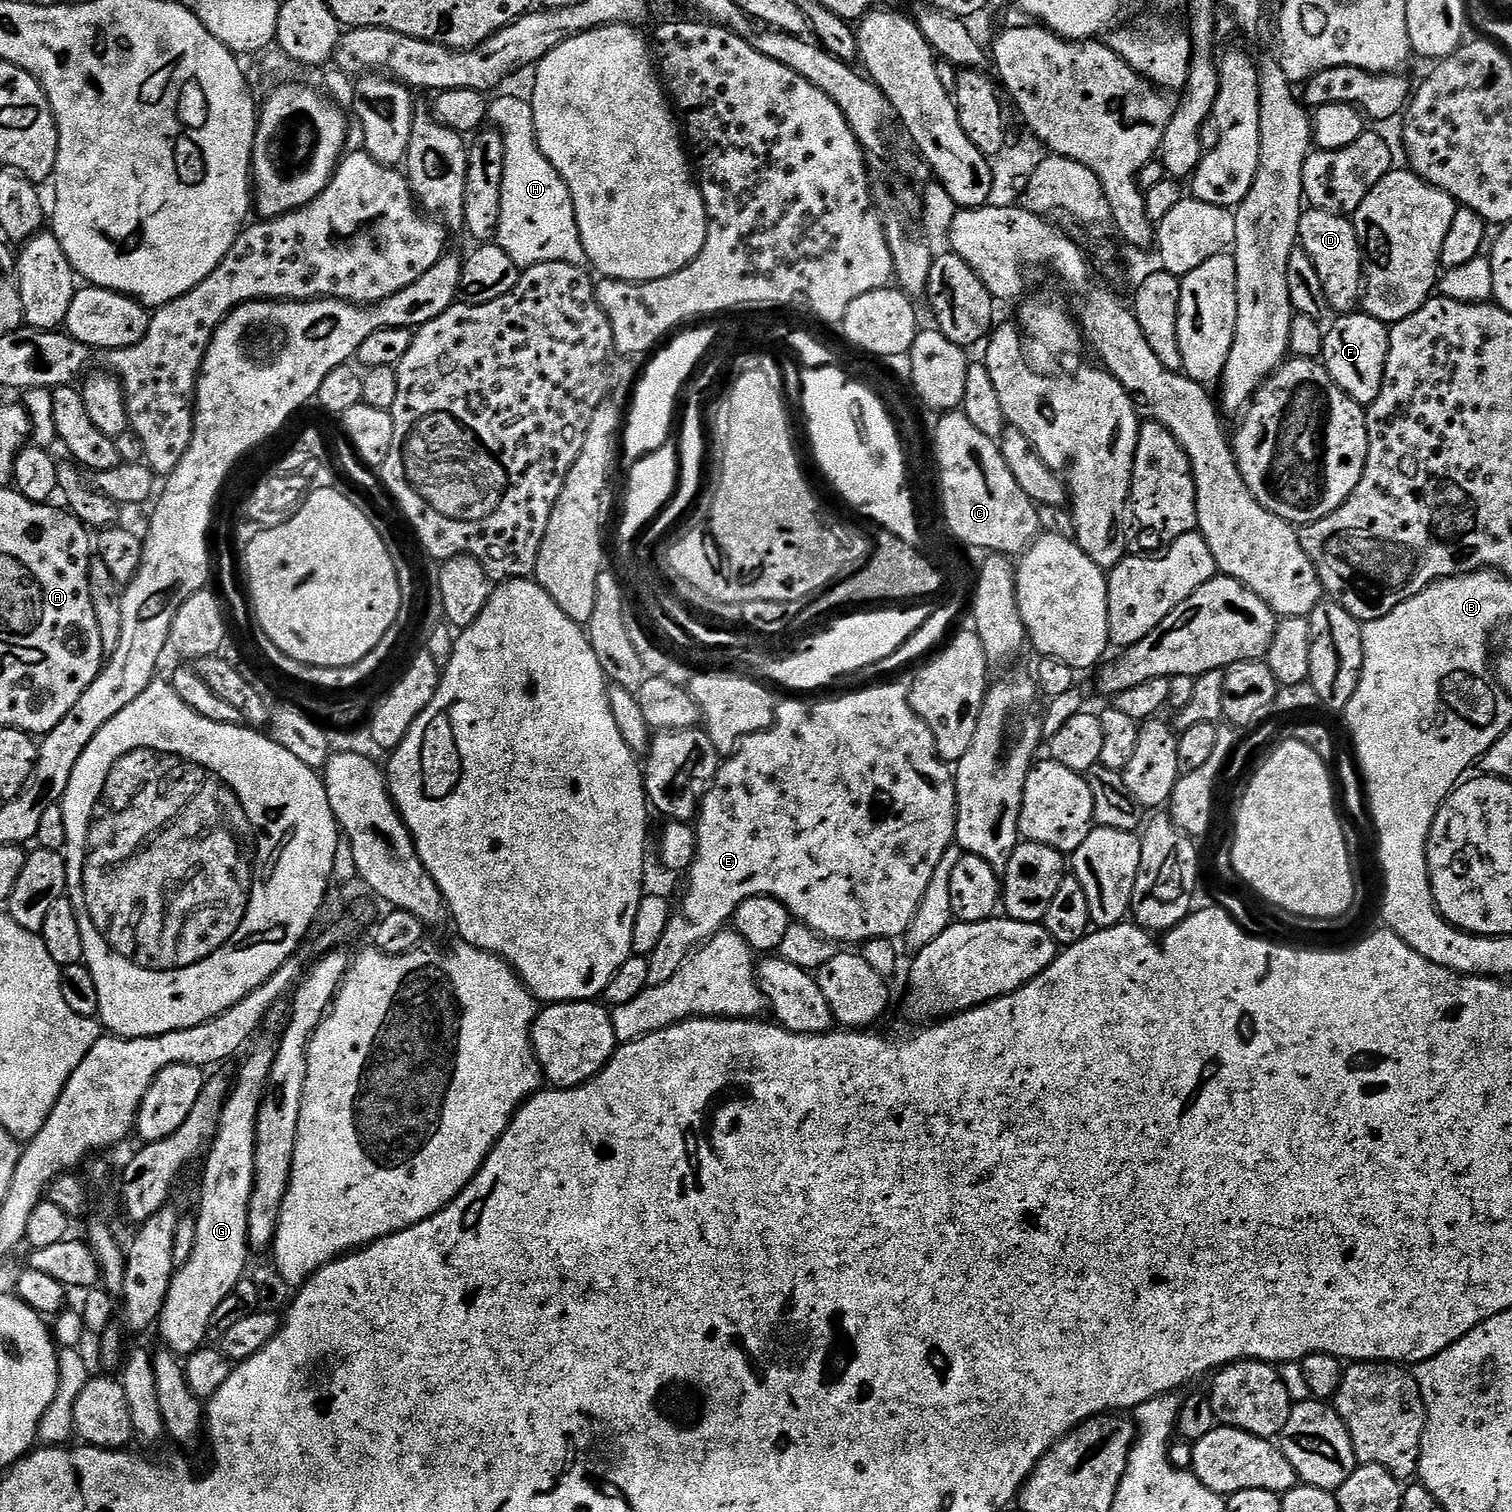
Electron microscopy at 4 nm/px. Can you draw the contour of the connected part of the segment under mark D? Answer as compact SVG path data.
M1317 208L1301 211L1298 244L1304 249L1310 262L1314 262L1314 270L1318 270L1318 279L1322 281L1328 308L1336 311L1336 314L1351 313L1361 299L1364 282L1364 257L1351 219Z

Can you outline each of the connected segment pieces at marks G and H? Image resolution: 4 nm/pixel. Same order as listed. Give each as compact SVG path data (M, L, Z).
M270 1042L254 1048L239 1061L240 1069L236 1072L236 1081L231 1081L228 1097L222 1106L222 1118L218 1122L216 1136L203 1157L200 1209L194 1213L194 1250L190 1250L190 1258L186 1258L186 1262L173 1271L170 1290L158 1317L158 1329L164 1339L163 1347L181 1358L191 1356L208 1340L210 1318L214 1310L218 1310L218 1302L223 1302L226 1294L235 1290L247 1273L244 1271L248 1268L250 1255L248 1206L254 1188L253 1174L256 1172L254 1150L258 1110L262 1106L270 1068L274 1066L276 1044Z
M500 96L489 103L488 120L504 137L502 170L502 210L498 218L495 243L521 268L542 262L566 262L575 268L588 264L588 255L578 234L574 202L566 182L542 154L534 130L534 110L520 96Z

